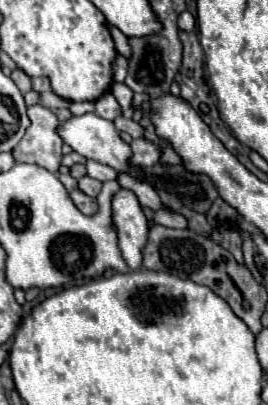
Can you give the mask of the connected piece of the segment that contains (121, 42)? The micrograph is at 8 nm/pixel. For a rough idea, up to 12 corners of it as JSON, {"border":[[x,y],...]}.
{"border":[[110,22],[106,28],[118,54],[130,58],[128,38]]}

